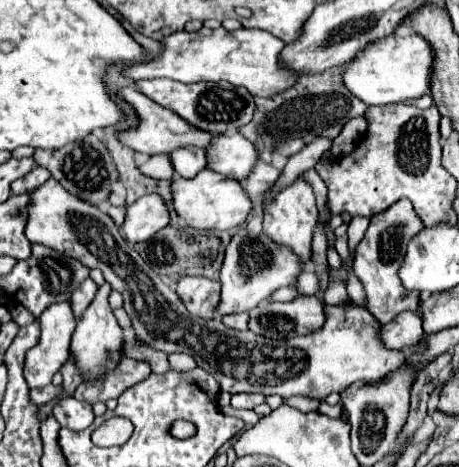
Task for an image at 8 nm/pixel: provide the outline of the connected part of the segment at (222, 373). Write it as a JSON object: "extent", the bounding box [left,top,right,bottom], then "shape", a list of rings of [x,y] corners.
{"extent":[25,178,405,400],"shape":[[[53,178],[31,190],[29,198],[29,220],[25,226],[29,242],[65,252],[89,268],[103,270],[111,288],[125,298],[125,310],[131,318],[135,338],[153,350],[163,350],[167,354],[189,352],[199,368],[219,382],[221,392],[279,394],[281,398],[303,394],[324,400],[331,393],[341,394],[353,382],[379,382],[405,362],[403,352],[383,348],[377,336],[381,324],[365,308],[353,302],[337,306],[327,304],[327,322],[323,328],[289,340],[271,340],[253,332],[231,330],[217,318],[193,318],[177,294],[159,280],[135,250],[127,246],[115,222],[99,208],[75,198]]]}

